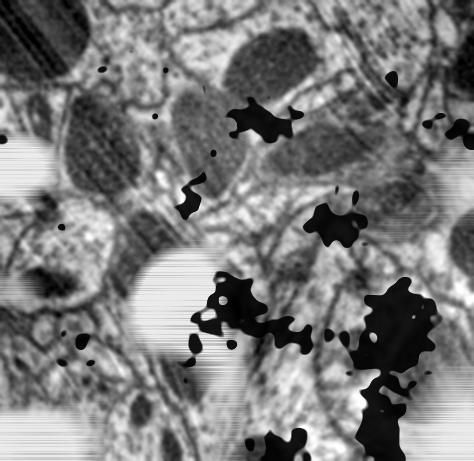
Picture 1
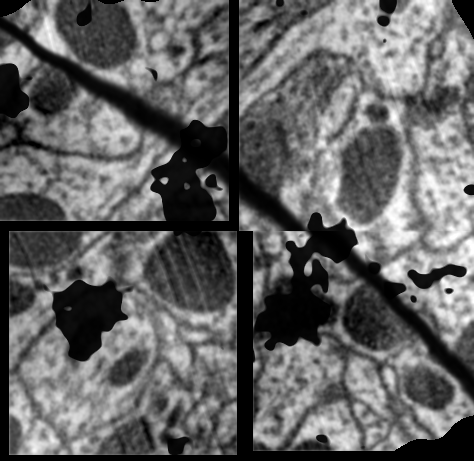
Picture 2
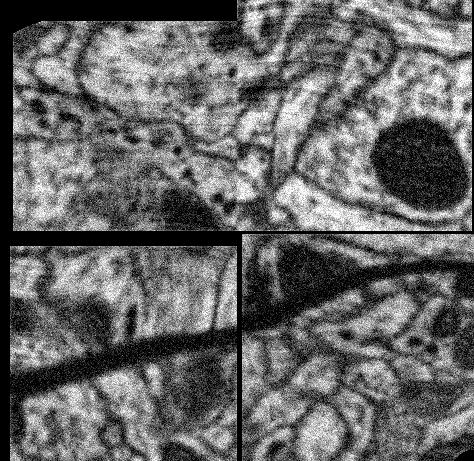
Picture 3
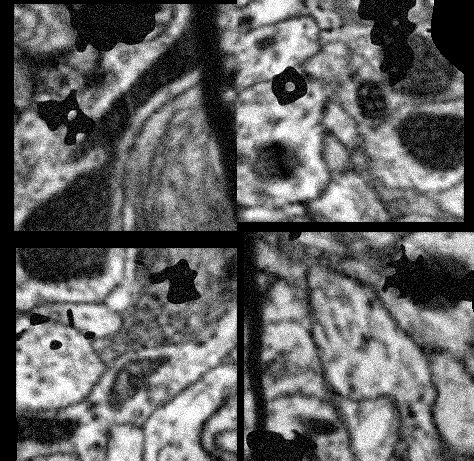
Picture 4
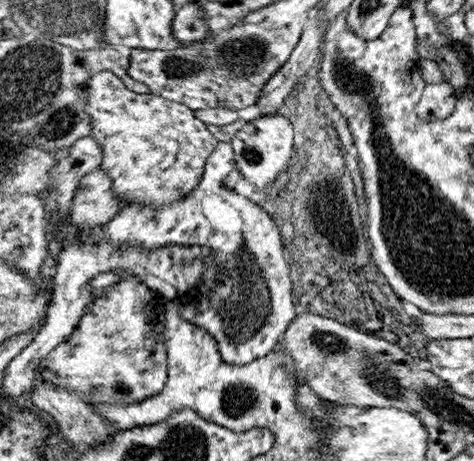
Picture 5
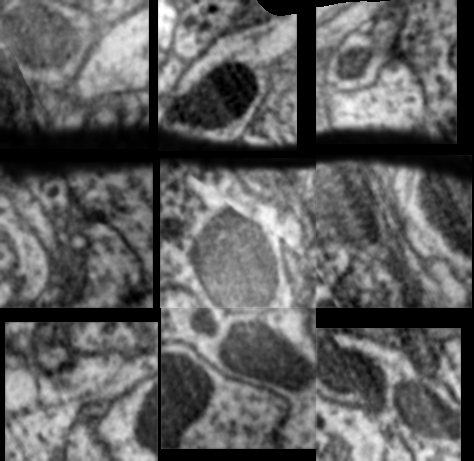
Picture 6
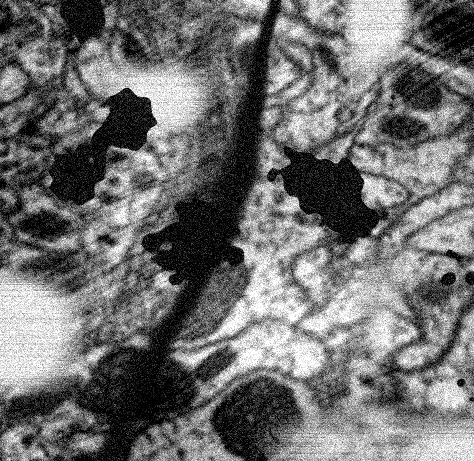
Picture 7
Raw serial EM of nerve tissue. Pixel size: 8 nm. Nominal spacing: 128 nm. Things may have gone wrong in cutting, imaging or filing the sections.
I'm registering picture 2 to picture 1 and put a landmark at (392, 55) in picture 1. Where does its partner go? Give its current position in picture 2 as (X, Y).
(365, 23)

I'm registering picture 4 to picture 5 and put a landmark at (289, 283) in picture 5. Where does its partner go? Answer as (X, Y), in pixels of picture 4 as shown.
(222, 305)

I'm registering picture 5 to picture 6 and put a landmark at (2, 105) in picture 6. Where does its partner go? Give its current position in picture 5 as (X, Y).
(31, 82)

